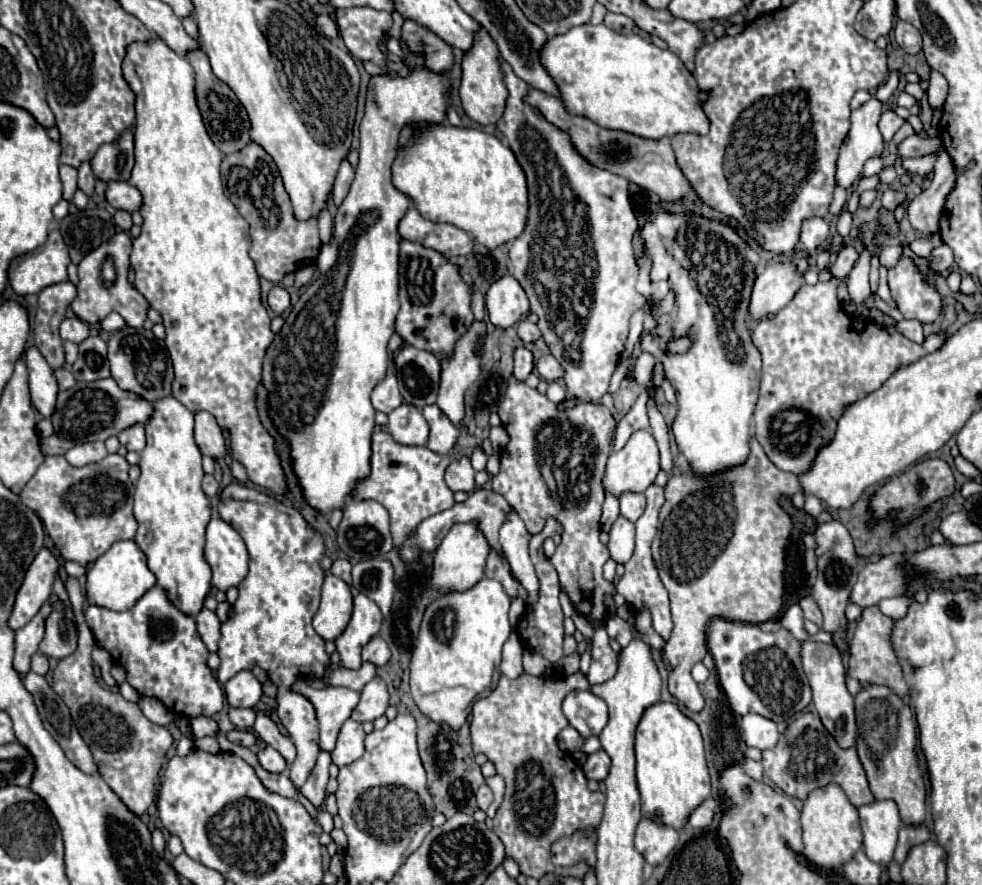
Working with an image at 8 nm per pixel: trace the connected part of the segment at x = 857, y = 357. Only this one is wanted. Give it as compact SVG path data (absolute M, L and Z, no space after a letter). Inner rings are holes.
M837 279L817 285L803 285L787 307L783 307L777 315L759 321L753 331L753 345L763 357L759 401L753 415L757 441L779 469L801 475L809 469L817 449L833 439L837 419L841 417L845 405L863 399L871 391L879 389L899 367L911 365L921 357L939 351L945 345L947 337L949 335L945 331L939 331L927 335L923 343L915 343L903 337L901 333L889 333L883 325L847 315L837 299ZM773 423L775 439L787 439L787 451L777 449L773 441Z

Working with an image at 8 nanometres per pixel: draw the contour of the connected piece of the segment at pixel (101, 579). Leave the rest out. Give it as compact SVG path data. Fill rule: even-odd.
M117 541L105 551L97 561L93 561L87 571L87 599L91 605L105 607L111 611L127 611L131 609L151 587L155 587L157 577L147 569L147 557L135 541Z

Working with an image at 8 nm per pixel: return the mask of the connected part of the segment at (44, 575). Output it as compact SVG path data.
M43 547L37 553L37 557L33 559L33 563L25 573L25 581L15 599L13 615L9 619L9 627L13 631L27 625L39 613L41 605L47 601L47 597L53 591L53 583L59 573L59 567L61 567L59 557L51 549Z

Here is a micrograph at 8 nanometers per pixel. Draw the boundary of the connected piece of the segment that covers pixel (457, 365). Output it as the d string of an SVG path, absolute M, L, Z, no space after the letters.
M473 323L471 329L457 341L453 357L447 357L441 367L441 389L437 397L437 407L451 419L451 423L461 429L463 427L463 395L467 387L479 375L479 357L473 353L475 341L485 335L485 323Z

